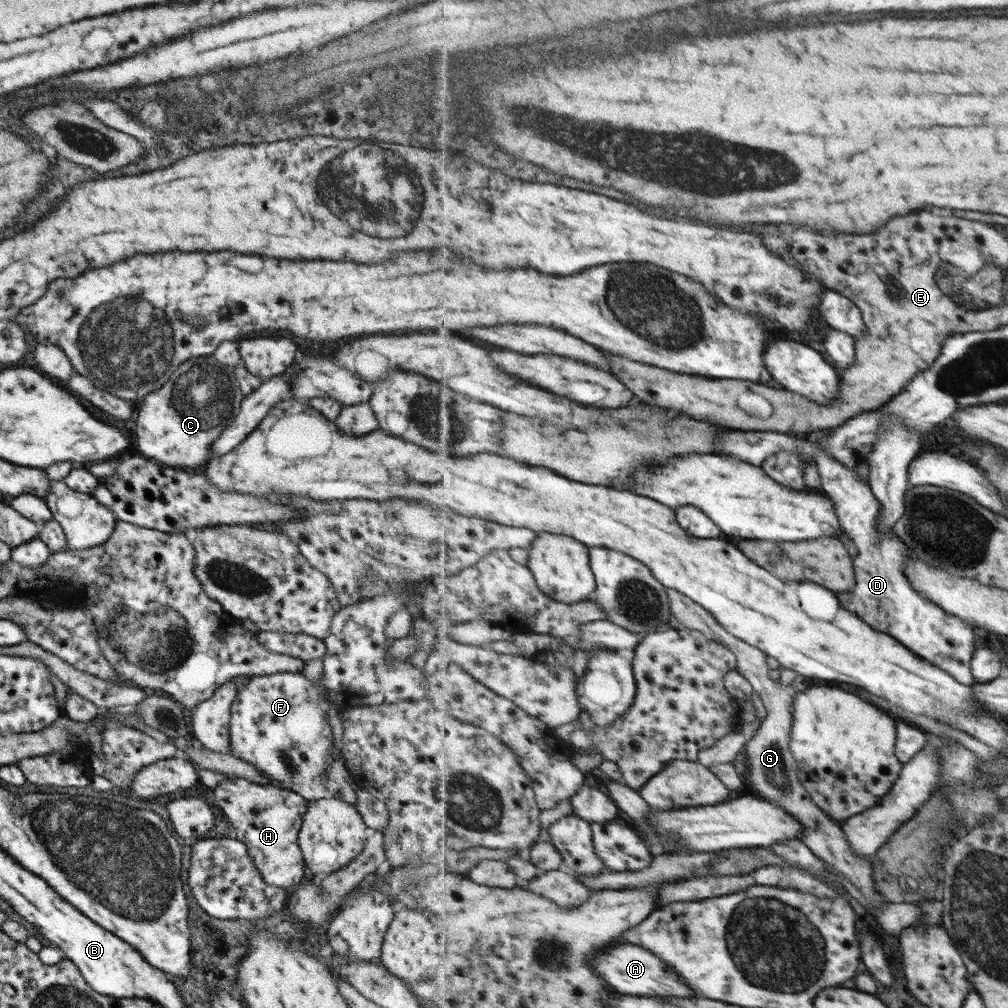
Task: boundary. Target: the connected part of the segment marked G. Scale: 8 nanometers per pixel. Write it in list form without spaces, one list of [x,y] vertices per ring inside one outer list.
[[[667,588],[671,599],[672,613],[682,626],[698,630],[723,643],[738,655],[739,668],[737,672],[743,675],[758,692],[766,710],[767,715],[762,720],[760,727],[755,731],[752,738],[745,744],[745,762],[749,769],[743,773],[748,776],[753,794],[763,797],[769,802],[784,806],[788,813],[797,817],[804,824],[803,842],[811,848],[819,859],[835,867],[845,879],[853,882],[853,885],[861,891],[865,899],[871,901],[873,907],[885,905],[885,896],[875,888],[873,878],[873,857],[859,854],[850,843],[846,832],[842,829],[840,822],[833,819],[825,812],[809,794],[809,791],[799,780],[799,765],[790,749],[791,731],[793,726],[793,703],[801,688],[779,685],[778,681],[769,678],[768,654],[760,648],[745,642],[742,638],[731,634],[706,608],[695,602],[692,598],[685,596],[682,592]]]

